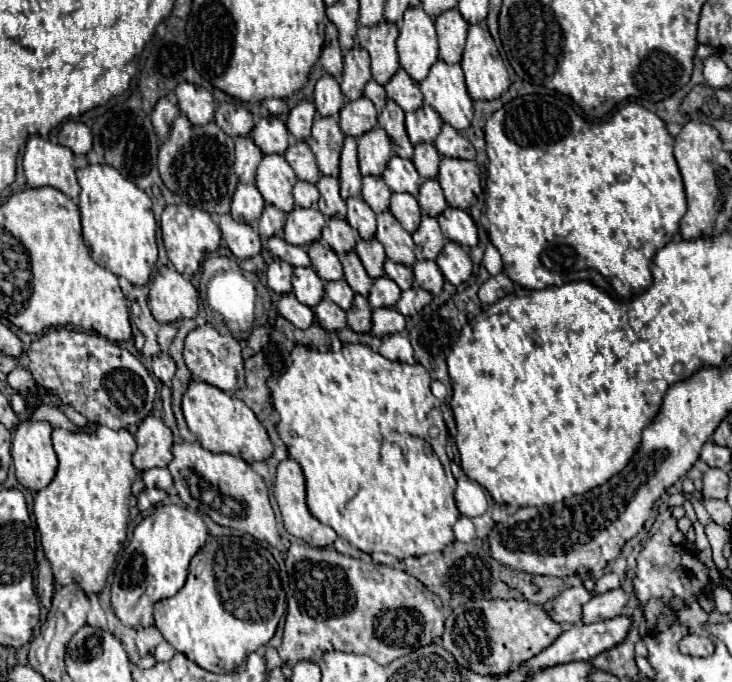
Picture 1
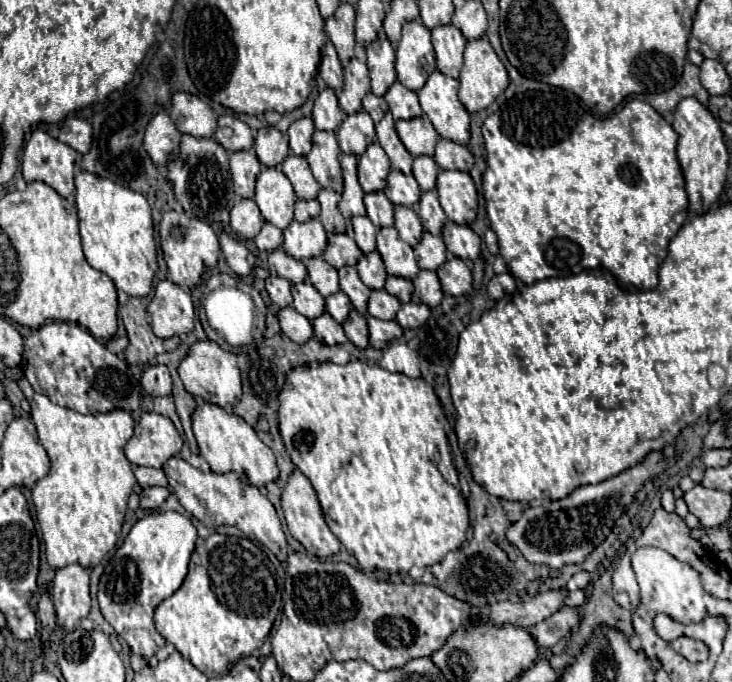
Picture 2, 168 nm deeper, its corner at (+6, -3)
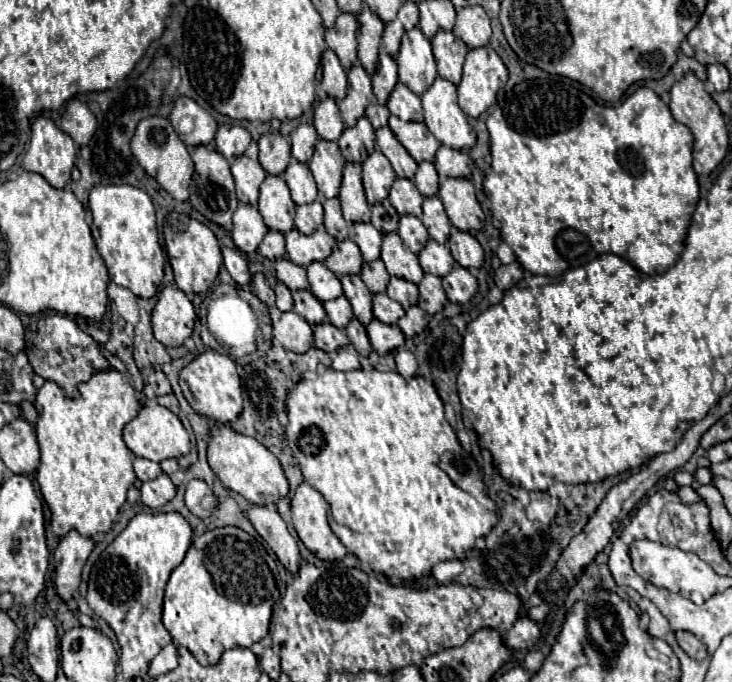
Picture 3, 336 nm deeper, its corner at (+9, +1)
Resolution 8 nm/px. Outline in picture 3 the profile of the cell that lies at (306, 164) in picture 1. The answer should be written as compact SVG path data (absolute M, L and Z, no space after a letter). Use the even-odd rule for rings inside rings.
M292 159L284 171L284 181L290 187L292 199L296 205L304 205L304 203L314 203L318 197L318 189L312 177L312 171L308 169L306 163L300 163L296 159Z

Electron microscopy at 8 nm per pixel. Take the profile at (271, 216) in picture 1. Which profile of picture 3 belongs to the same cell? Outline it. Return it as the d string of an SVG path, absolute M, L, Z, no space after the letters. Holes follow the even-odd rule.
M268 231L260 243L260 253L266 259L280 259L286 255L286 247L284 247L284 235L280 231Z

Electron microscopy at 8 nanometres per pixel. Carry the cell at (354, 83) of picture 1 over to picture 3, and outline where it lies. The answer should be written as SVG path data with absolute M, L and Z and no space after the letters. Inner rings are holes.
M354 63L348 69L348 95L344 99L336 101L340 107L340 113L342 113L344 125L352 127L364 115L364 109L372 101L374 101L374 95L372 95L370 75L364 71L362 65Z

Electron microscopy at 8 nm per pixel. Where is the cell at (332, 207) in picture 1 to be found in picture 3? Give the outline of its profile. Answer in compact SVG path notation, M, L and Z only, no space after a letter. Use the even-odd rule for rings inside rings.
M320 195L318 199L320 199L322 207L324 207L324 227L326 227L326 231L338 241L346 239L348 237L348 225L346 225L346 221L342 217L340 201L336 197L334 199L326 199L324 195Z

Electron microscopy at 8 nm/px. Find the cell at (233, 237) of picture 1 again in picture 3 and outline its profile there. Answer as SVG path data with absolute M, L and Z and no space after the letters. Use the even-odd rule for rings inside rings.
M224 247L222 255L224 255L224 265L226 265L228 273L232 275L232 279L238 285L248 285L250 269L248 269L248 261L244 259L244 255L238 249L230 249L230 247Z

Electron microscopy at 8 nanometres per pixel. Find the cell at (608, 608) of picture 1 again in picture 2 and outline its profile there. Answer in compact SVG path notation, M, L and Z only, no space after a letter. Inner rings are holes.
M563 607L555 615L547 617L545 621L531 627L531 635L539 647L553 647L559 639L563 639L575 625L579 623L577 609Z

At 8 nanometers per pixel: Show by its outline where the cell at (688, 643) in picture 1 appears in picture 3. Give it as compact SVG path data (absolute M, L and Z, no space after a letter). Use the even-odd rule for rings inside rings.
M676 631L676 641L678 645L696 661L702 661L706 657L706 647L700 639L696 639L692 633L688 631Z

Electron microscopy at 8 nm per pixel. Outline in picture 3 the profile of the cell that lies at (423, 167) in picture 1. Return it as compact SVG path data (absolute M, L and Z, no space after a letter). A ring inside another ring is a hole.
M420 161L420 163L418 163L418 171L416 171L416 175L414 175L414 183L416 183L418 191L420 191L424 197L436 195L436 193L438 193L438 181L440 181L440 177L438 177L438 173L436 173L436 169L434 169L434 163L430 163L430 161Z

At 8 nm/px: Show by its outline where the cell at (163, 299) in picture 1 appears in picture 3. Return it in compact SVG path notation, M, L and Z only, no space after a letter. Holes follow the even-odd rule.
M176 285L164 287L152 311L154 337L168 347L182 345L184 339L192 335L194 323L196 313L190 299Z

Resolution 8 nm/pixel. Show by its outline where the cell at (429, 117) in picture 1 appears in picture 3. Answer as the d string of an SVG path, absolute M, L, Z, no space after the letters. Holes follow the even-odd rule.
M390 115L392 133L404 143L406 151L416 159L416 161L434 161L436 149L440 147L438 139L428 131L424 123L418 121L402 121L394 115Z

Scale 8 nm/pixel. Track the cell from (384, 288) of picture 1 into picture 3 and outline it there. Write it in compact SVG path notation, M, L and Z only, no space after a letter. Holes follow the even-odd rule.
M376 293L374 295L372 311L374 311L374 317L376 319L380 319L384 323L390 323L390 325L394 325L404 315L402 305L396 303L396 301L392 301L386 293Z

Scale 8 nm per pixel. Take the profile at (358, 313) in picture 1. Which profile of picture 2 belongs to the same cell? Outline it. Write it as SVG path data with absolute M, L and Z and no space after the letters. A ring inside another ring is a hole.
M355 309L349 313L347 321L343 323L345 335L349 337L349 341L353 341L359 349L365 349L369 345L369 333L367 333L367 319L363 315L359 315Z

